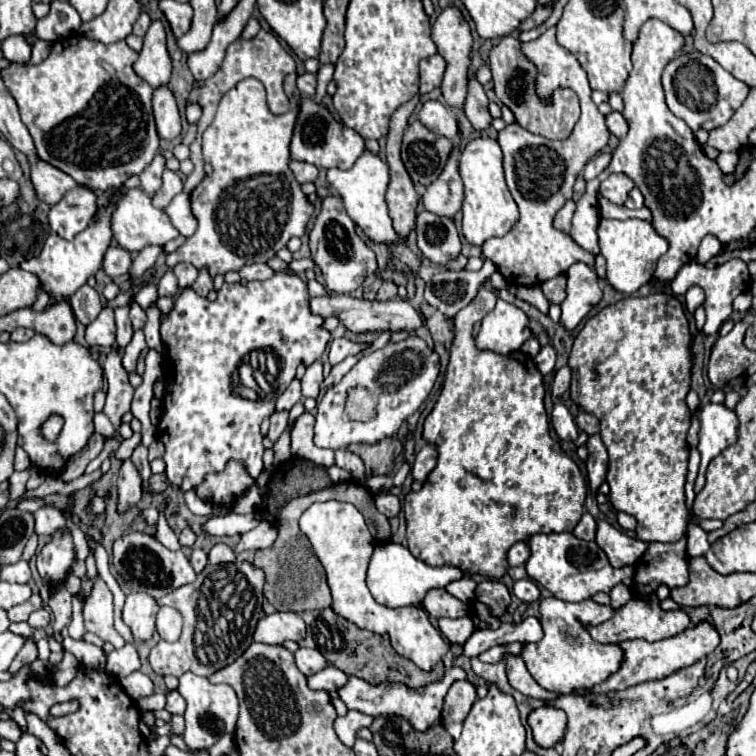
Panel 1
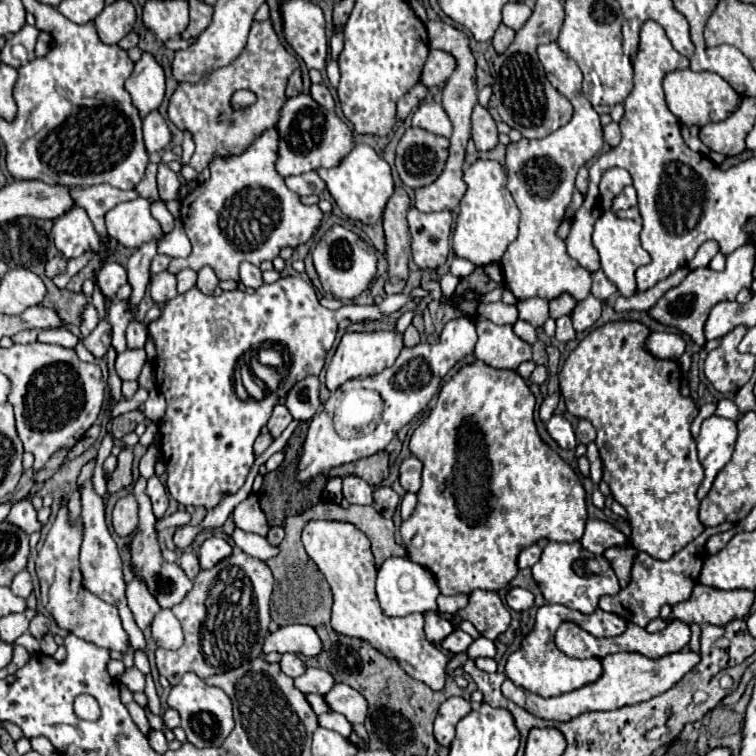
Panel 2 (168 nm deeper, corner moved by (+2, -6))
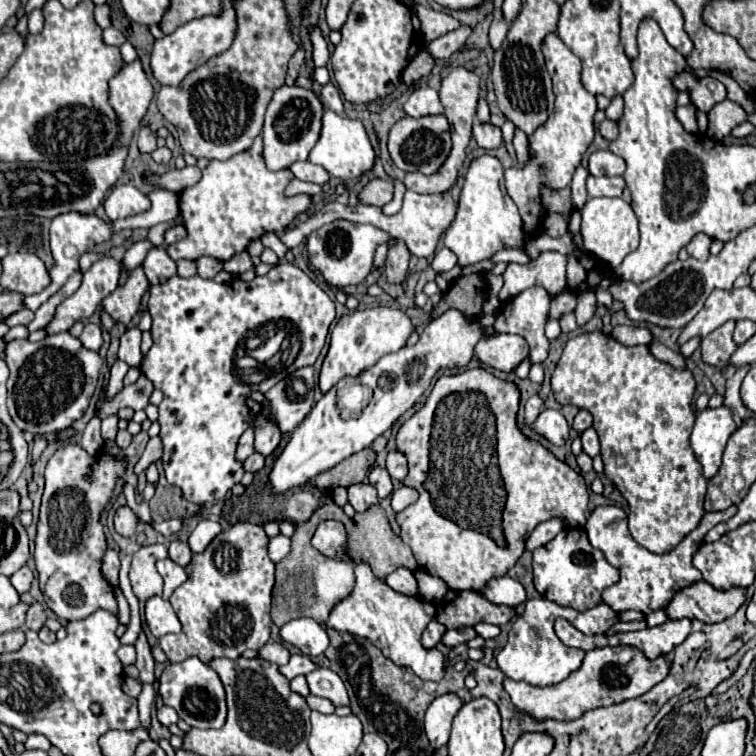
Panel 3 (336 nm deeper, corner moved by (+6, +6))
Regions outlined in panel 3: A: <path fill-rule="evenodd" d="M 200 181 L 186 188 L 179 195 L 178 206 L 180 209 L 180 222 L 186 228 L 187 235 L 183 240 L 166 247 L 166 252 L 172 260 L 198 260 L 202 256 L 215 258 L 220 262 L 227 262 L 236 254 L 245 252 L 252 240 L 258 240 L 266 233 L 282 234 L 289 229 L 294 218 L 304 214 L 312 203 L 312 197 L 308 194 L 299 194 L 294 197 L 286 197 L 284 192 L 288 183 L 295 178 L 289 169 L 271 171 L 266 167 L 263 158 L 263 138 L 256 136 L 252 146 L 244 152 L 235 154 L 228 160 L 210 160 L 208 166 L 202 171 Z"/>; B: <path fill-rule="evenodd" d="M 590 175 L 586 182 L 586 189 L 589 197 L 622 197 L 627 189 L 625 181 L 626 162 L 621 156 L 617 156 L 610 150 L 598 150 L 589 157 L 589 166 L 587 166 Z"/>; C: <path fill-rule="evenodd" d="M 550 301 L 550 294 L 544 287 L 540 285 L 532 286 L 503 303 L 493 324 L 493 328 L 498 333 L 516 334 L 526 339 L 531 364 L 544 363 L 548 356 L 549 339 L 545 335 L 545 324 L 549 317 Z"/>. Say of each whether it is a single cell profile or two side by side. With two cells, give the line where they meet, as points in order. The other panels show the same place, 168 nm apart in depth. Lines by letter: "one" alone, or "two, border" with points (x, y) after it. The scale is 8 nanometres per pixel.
A: one
B: two, border (590, 175), (607, 175), (623, 176)
C: one

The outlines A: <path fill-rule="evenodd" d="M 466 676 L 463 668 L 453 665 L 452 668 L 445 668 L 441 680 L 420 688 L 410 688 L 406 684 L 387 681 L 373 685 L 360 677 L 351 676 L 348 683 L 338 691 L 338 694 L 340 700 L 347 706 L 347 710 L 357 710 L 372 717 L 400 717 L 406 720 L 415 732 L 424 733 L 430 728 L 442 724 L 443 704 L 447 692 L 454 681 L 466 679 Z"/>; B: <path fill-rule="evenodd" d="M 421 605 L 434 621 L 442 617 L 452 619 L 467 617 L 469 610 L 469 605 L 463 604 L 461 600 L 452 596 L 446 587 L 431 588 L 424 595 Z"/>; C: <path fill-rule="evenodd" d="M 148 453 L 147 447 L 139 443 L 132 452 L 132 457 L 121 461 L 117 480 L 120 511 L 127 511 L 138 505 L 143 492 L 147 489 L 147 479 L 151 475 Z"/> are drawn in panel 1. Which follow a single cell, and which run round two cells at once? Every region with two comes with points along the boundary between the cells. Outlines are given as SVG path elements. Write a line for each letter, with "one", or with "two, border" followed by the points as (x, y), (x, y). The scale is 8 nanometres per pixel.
A: one
B: one
C: two, border (131, 458), (133, 465), (139, 471), (142, 478), (142, 488), (144, 490)

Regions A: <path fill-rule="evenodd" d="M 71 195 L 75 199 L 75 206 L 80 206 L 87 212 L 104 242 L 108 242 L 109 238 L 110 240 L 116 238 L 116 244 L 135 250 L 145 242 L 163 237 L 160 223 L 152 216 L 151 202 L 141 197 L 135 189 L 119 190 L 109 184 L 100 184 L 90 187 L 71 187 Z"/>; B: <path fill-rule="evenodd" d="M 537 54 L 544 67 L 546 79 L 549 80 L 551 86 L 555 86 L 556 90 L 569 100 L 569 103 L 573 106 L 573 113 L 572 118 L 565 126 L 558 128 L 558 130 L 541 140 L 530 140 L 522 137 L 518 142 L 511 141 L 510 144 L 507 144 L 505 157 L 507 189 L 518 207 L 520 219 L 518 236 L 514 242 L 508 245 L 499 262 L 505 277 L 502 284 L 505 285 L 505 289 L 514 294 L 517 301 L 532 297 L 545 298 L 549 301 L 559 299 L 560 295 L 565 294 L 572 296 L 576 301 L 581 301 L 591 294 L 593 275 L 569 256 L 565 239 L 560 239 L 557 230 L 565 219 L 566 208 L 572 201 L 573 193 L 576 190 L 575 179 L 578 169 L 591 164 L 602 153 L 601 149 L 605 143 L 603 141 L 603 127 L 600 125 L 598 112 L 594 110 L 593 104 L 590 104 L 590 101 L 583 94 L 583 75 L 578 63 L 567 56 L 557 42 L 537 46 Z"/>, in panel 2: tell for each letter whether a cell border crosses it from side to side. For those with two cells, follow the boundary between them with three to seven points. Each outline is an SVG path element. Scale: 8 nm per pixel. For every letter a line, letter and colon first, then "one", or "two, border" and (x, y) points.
A: two, border (139, 197), (120, 201), (104, 216), (104, 225), (109, 237)
B: one

